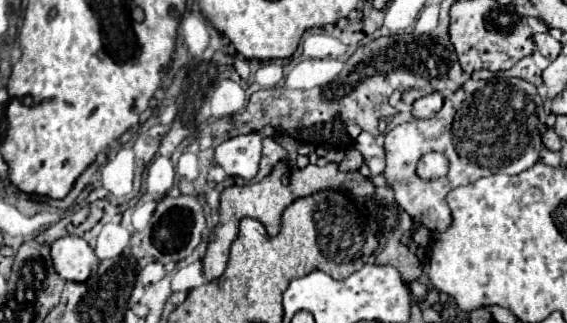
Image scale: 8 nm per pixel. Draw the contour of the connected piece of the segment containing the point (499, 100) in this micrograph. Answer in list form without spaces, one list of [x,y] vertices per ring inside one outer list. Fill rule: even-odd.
[[[491,78],[491,80],[469,80],[465,82],[457,92],[445,98],[443,108],[431,118],[421,120],[413,118],[411,122],[405,122],[401,126],[395,126],[391,132],[385,134],[385,178],[387,184],[395,190],[397,204],[411,214],[413,222],[417,226],[425,226],[431,232],[445,232],[451,226],[451,210],[445,202],[445,196],[451,188],[459,184],[475,182],[477,178],[491,176],[491,174],[519,174],[527,168],[531,168],[537,158],[539,150],[543,148],[541,136],[547,130],[545,126],[545,110],[543,110],[543,98],[539,96],[537,88],[521,78]],[[429,152],[441,152],[449,160],[449,172],[435,180],[423,180],[417,176],[417,164],[421,156]]]

